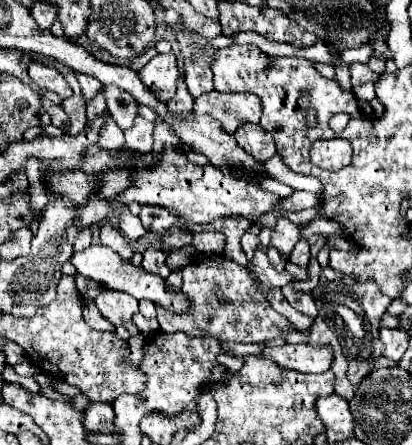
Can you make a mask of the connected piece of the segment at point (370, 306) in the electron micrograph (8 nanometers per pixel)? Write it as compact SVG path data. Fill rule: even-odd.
M326 265L320 273L318 285L312 289L312 297L318 307L318 315L328 323L328 327L336 333L342 345L342 353L348 359L348 379L356 385L374 369L376 359L382 355L384 347L378 339L380 329L380 317L386 313L386 307L392 303L388 295L376 287L376 281L366 279L358 281L352 279L352 275L340 275L340 271L334 271L330 265Z

